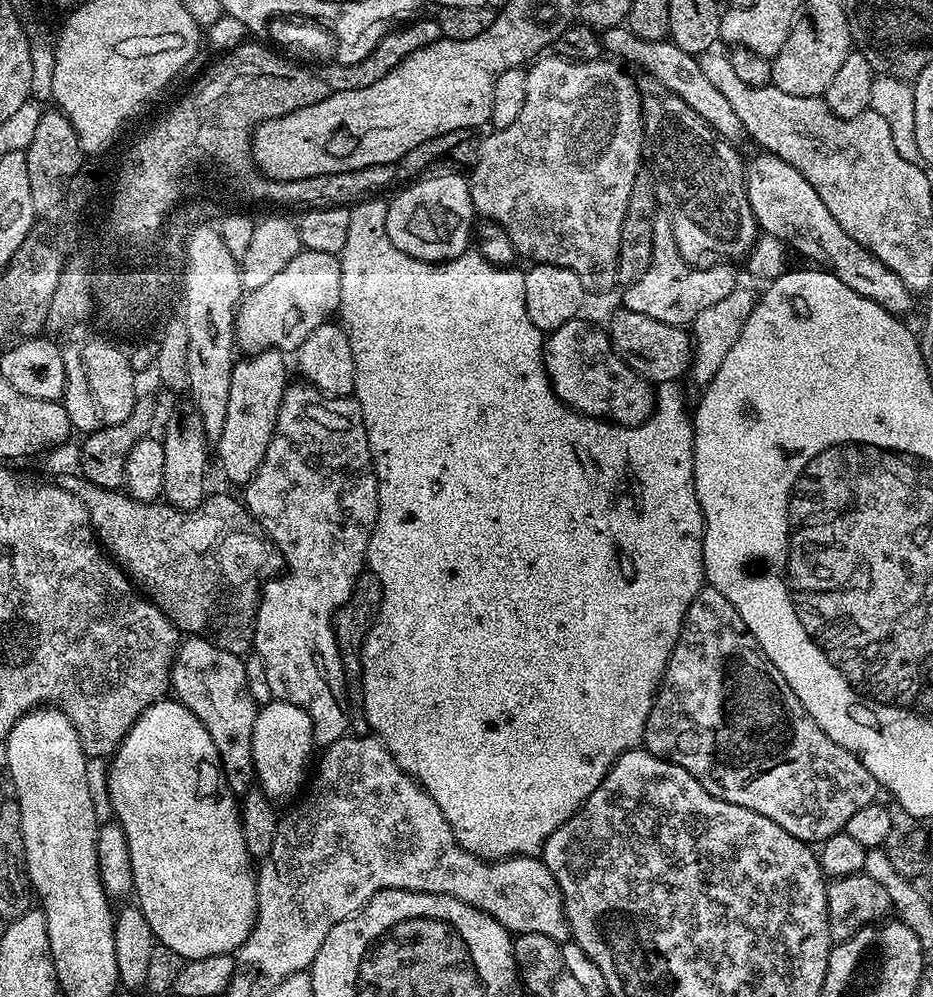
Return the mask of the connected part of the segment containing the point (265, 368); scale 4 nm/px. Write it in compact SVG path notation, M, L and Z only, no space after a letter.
M275 348L240 359L232 365L226 422L219 440L214 444L214 456L220 459L220 468L225 478L237 486L250 483L258 466L262 466L262 458L266 458L266 446L270 446L274 438L282 394L290 383L288 364L284 361L287 360L285 353L277 352Z

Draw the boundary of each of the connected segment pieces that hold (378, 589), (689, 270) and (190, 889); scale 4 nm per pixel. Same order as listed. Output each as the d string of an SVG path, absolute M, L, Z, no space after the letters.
M371 570L361 572L356 579L350 598L336 611L332 619L332 629L336 635L336 645L340 651L340 660L344 664L344 678L348 685L348 706L350 709L350 732L354 736L367 736L370 729L368 719L364 717L364 675L360 669L360 651L364 648L364 639L374 626L376 616L380 612L382 602L382 586L380 579Z
M658 214L654 218L654 258L650 258L650 270L623 289L623 307L634 310L634 314L646 314L646 318L654 318L658 322L691 325L702 310L726 298L734 287L733 281L723 280L720 276L696 276L696 272L693 265L684 261L674 242L670 218L666 214Z
M165 698L154 702L136 719L134 726L126 734L126 738L112 753L108 766L108 793L115 823L122 826L126 834L126 846L130 846L130 870L134 897L136 896L135 903L142 910L146 922L150 922L150 930L157 941L170 946L170 950L174 950L174 954L181 956L184 961L210 958L210 954L239 952L246 938L250 938L252 927L256 924L257 873L254 871L254 861L246 850L246 838L242 838L238 798L226 782L218 758L218 750L214 750L214 738L210 738L206 726L202 726L202 722L198 722L196 715L175 698Z

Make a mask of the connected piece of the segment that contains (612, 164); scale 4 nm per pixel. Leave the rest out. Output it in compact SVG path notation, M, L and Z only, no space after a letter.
M548 55L537 59L527 69L526 102L518 114L518 119L510 126L489 131L489 136L480 140L480 153L477 156L477 162L470 168L472 176L467 177L472 207L477 217L484 216L480 218L496 224L508 235L517 257L525 256L532 264L566 266L566 270L574 270L574 274L578 274L585 293L608 292L618 284L616 278L618 237L622 235L622 218L626 218L626 202L630 199L630 189L634 186L634 178L642 170L644 119L640 105L640 90L637 81L635 79L632 81L631 74L633 75L633 73L627 67L617 63L615 59L563 60L561 56Z

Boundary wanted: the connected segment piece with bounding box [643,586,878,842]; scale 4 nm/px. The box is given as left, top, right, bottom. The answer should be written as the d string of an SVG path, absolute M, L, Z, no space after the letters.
M710 586L701 588L694 602L690 602L680 637L670 654L664 676L660 679L660 688L656 692L656 700L650 710L650 718L646 718L643 747L658 758L682 766L682 770L689 772L714 798L722 798L734 806L746 806L746 810L754 810L762 814L762 818L770 818L770 822L778 822L778 826L782 826L786 834L794 834L794 838L805 842L813 842L812 840L823 842L826 838L843 832L846 822L850 822L850 818L854 818L854 814L858 814L862 806L875 804L875 792L878 785L874 774L870 774L870 770L862 766L857 756L850 754L850 750L838 746L838 742L834 742L834 738L827 736L822 726L818 726L818 722L810 718L802 702L798 702L794 690L790 690L786 678L778 674L778 666L774 666L774 662L770 662L770 658L766 658L766 654L758 646L746 622L742 622L738 610L734 610L732 603Z

